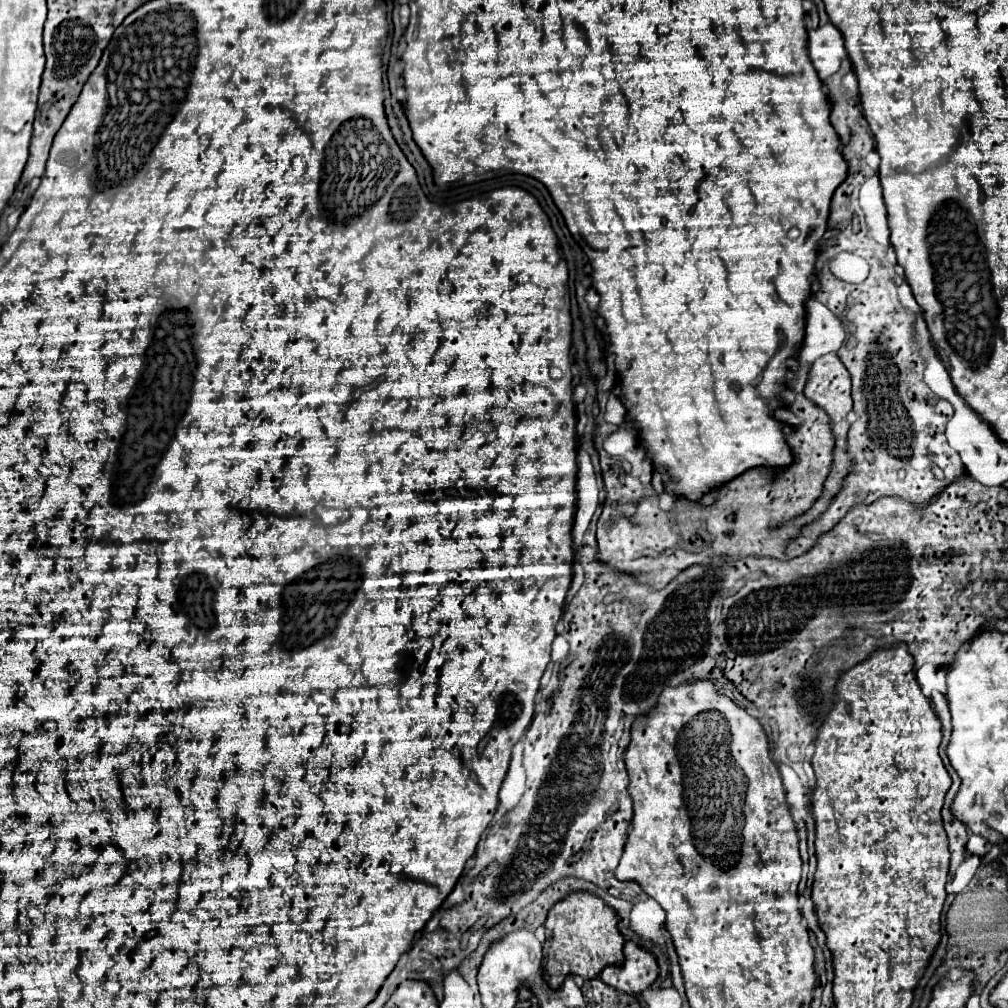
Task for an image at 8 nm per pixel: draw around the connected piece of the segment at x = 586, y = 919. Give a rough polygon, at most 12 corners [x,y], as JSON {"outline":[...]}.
{"outline":[[571,892],[545,920],[543,978],[623,962],[613,908]]}

